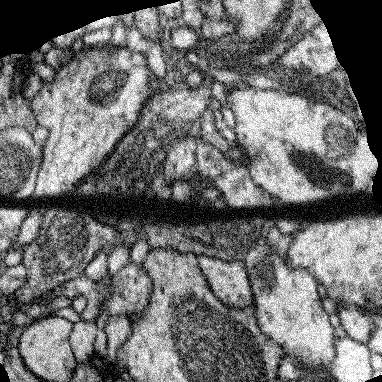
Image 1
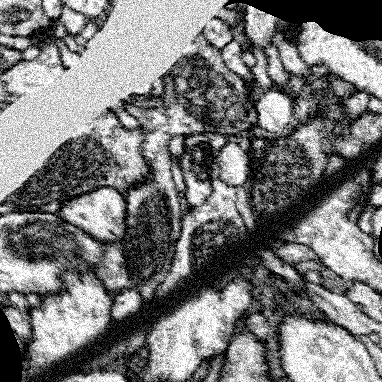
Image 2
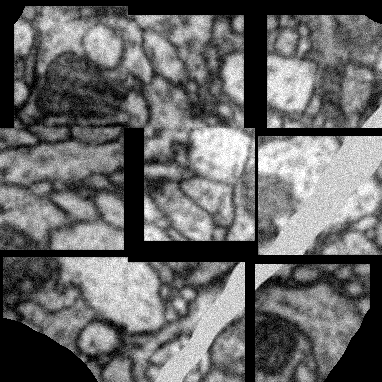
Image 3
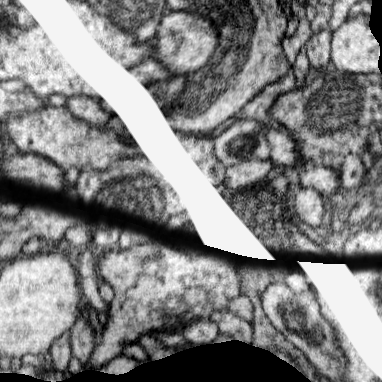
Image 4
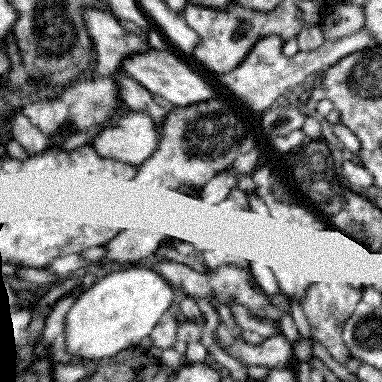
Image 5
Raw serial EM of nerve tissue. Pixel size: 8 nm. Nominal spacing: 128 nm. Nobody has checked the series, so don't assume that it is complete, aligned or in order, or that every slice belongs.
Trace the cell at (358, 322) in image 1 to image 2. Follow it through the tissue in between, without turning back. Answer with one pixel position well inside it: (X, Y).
(19, 320)

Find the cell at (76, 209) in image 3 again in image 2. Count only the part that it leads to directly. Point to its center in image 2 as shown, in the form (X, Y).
(115, 275)

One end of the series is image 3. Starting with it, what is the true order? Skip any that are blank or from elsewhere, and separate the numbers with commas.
3, 5, 4, 2, 1

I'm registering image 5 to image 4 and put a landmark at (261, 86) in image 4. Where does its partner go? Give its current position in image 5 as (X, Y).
(276, 86)

